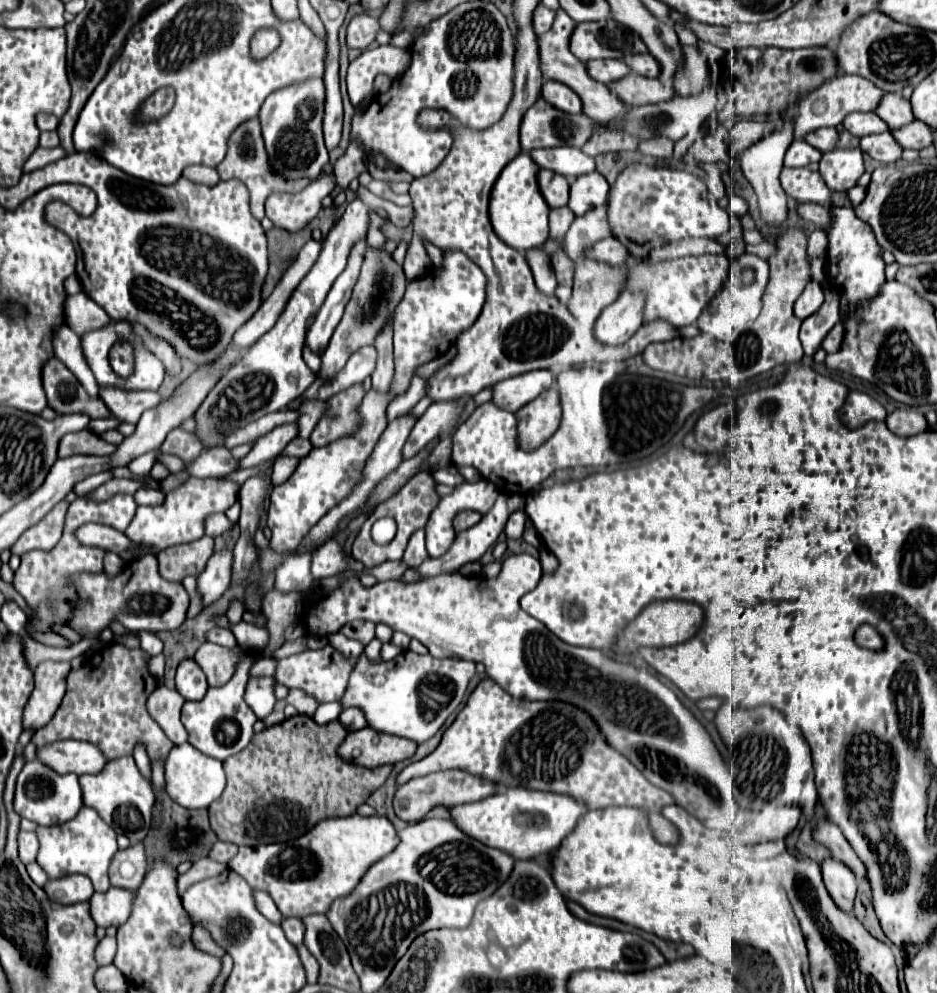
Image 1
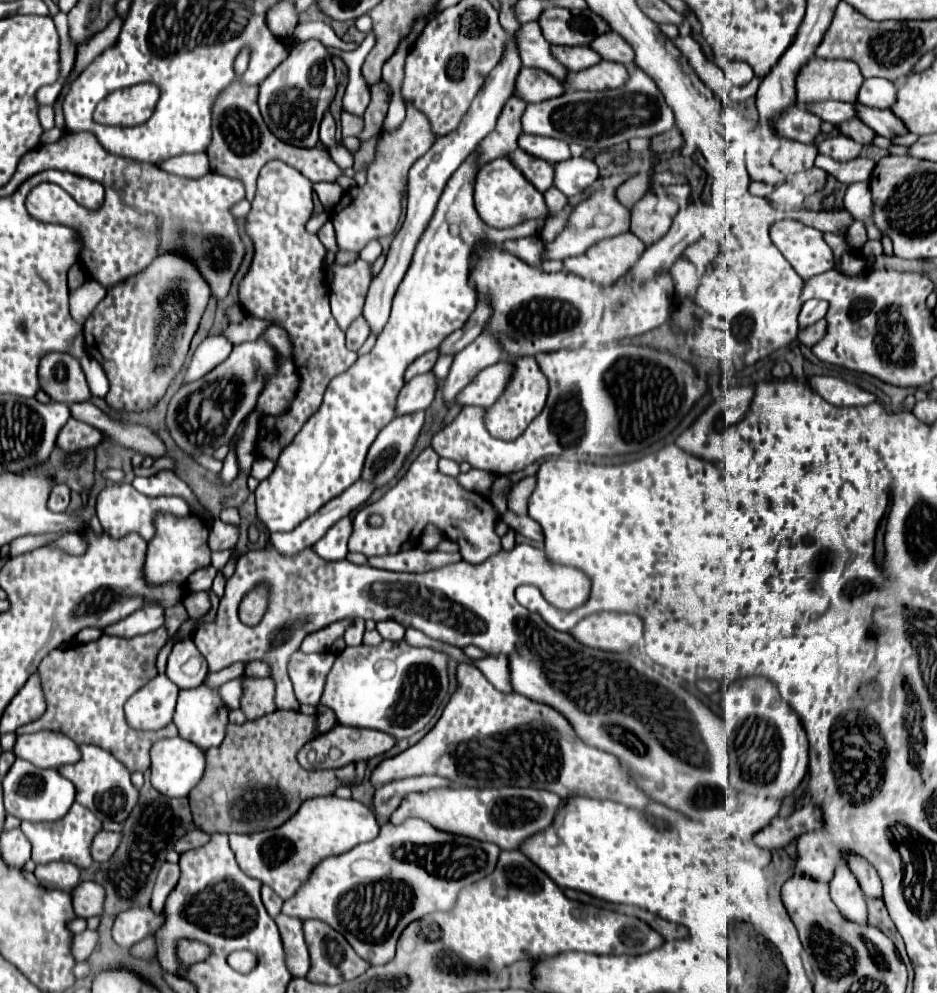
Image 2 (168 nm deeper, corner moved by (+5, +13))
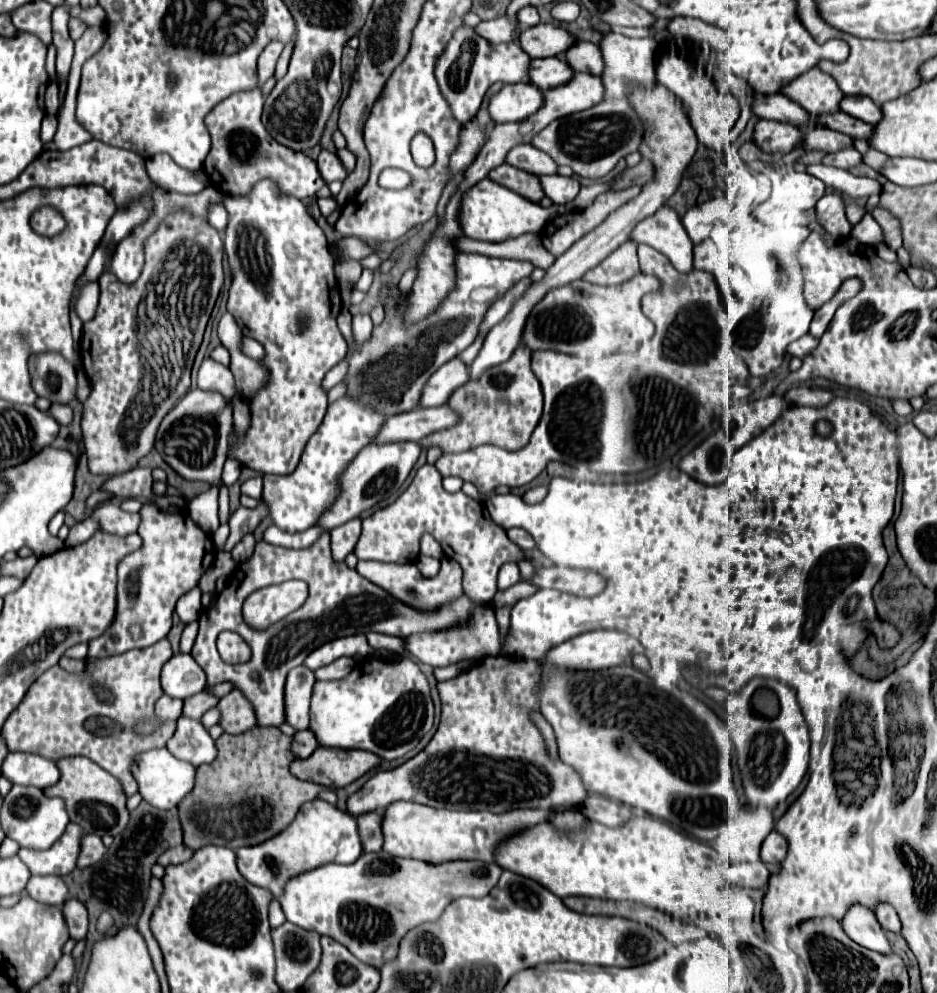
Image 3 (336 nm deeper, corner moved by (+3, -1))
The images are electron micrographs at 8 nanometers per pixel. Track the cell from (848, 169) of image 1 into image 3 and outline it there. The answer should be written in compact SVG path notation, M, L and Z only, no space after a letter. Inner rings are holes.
M848 148L848 150L840 150L840 152L834 152L834 154L826 154L822 158L822 164L826 166L834 166L834 168L854 168L862 162L862 154L854 148Z

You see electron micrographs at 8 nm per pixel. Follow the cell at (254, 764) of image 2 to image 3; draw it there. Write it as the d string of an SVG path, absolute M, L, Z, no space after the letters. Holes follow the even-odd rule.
M256 726L238 736L222 734L216 740L218 758L212 764L198 766L196 786L186 796L186 800L182 800L182 804L178 806L182 830L184 830L184 844L192 850L198 850L208 844L226 846L230 850L262 844L262 842L278 836L280 832L284 832L290 826L290 822L294 820L294 816L298 814L302 804L316 800L318 794L324 790L334 790L334 788L326 788L320 784L302 782L288 772L290 764L296 760L294 752L290 750L290 744L292 744L292 736L286 736L278 728Z

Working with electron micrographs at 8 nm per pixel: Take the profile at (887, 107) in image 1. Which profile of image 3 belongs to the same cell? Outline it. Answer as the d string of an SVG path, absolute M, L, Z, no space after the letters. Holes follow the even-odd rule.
M846 96L842 100L842 112L870 124L878 124L882 120L882 108L868 96Z

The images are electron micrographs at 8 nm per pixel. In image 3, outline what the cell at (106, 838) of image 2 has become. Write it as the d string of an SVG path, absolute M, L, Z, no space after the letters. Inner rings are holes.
M86 834L82 838L82 852L78 856L78 868L96 864L98 860L102 860L104 854L106 854L106 846L102 844L102 838L94 836L94 834Z

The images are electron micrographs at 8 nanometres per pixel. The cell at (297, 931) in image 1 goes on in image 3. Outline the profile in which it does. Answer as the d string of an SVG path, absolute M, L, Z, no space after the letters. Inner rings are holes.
M382 850L362 854L352 864L324 864L316 870L292 878L286 884L280 904L288 922L304 930L314 930L322 936L330 936L340 944L344 944L364 964L382 968L382 964L394 960L394 956L398 954L398 944L406 936L406 932L422 926L424 922L438 920L444 908L460 896L470 898L486 896L498 884L500 874L502 868L498 864L478 860L452 860L446 864L426 864L424 860L414 858L392 858L388 852Z

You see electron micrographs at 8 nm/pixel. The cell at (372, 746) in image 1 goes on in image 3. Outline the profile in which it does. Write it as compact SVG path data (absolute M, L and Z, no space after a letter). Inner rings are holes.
M318 748L306 760L296 760L290 766L290 772L300 780L344 788L366 772L370 772L372 768L380 766L380 762L380 756L362 750Z

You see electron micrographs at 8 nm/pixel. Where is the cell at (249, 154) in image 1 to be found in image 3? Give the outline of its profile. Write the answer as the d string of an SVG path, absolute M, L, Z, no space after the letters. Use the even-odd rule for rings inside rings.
M260 90L234 92L220 104L212 108L206 116L206 128L212 136L212 150L204 162L204 172L208 174L210 186L218 188L228 196L246 196L256 182L272 178L278 182L284 194L298 196L300 200L316 196L316 192L326 186L318 166L312 158L302 152L294 152L278 144L264 128L262 116L264 96Z

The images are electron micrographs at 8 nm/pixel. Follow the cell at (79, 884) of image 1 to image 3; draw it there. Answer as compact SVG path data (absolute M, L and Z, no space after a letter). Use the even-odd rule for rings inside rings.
M32 876L26 892L34 900L52 906L62 906L68 900L68 886L60 876Z

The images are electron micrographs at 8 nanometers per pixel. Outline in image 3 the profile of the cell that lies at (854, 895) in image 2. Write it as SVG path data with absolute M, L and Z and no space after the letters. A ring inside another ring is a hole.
M852 904L842 918L842 928L848 934L850 940L856 944L880 952L880 954L890 954L890 944L886 940L886 934L882 926L878 924L874 912L862 904Z

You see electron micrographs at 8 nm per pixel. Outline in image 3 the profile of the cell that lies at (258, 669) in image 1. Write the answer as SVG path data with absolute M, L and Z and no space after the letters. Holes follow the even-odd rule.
M202 690L200 694L194 694L184 700L184 714L192 716L192 718L200 718L206 710L214 708L218 704L218 700L220 698L212 696L208 690Z

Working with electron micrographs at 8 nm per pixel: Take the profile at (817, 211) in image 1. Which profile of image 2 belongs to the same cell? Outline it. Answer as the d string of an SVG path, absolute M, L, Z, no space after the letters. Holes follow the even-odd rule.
M790 184L778 186L770 196L770 202L774 202L776 206L784 206L784 208L800 208L800 204L804 202L804 196Z

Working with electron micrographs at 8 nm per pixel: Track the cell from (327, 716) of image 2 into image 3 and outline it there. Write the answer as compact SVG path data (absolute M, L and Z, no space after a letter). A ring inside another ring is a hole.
M310 730L296 732L294 742L292 742L292 752L296 754L296 758L308 758L316 748L318 748L318 740L316 740L314 732L310 732Z

